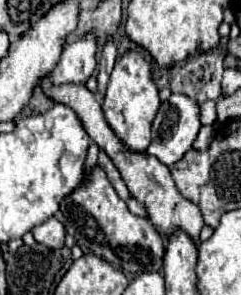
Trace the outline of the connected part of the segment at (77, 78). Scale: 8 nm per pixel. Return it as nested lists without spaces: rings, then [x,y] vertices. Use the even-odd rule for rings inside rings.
[[[87,34],[73,44],[65,44],[61,60],[57,68],[51,72],[49,80],[55,86],[85,84],[97,66],[95,50],[97,50],[97,40],[93,34]]]

